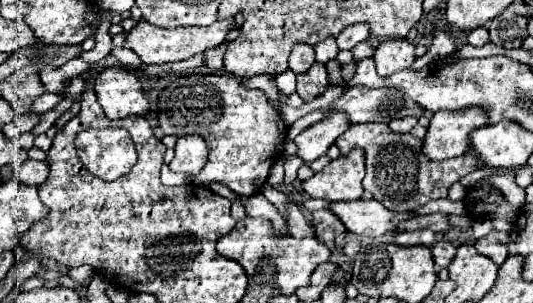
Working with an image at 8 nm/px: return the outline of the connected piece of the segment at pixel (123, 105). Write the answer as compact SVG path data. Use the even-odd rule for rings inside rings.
M108 68L100 72L94 90L108 118L146 116L150 112L150 100L144 96L138 76L126 68Z

